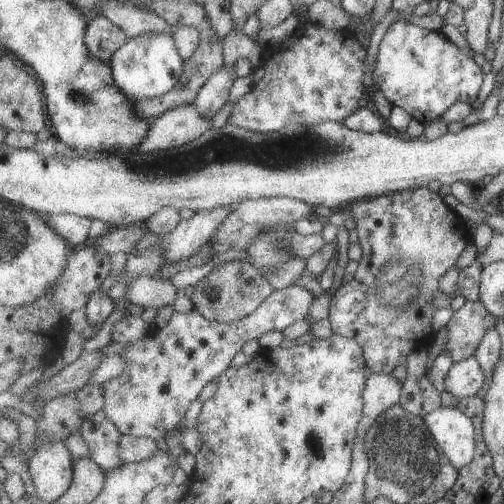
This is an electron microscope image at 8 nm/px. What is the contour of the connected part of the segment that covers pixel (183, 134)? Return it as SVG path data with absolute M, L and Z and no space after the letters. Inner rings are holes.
M192 103L169 110L158 118L151 118L149 124L151 124L151 130L149 130L147 138L132 153L151 154L167 149L183 148L188 143L199 138L201 134L205 134L207 130L210 130L211 126L213 126L213 120L203 118Z

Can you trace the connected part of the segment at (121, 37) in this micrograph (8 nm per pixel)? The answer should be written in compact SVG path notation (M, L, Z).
M97 16L92 19L85 34L85 44L89 52L110 62L111 58L128 42L127 34L119 29L109 18Z

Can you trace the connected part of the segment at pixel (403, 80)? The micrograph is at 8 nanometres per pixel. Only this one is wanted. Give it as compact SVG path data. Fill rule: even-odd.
M401 19L389 26L380 42L374 83L391 105L405 108L411 118L424 126L425 122L444 117L456 103L475 105L485 71L475 62L472 50L461 50L439 30L419 28Z

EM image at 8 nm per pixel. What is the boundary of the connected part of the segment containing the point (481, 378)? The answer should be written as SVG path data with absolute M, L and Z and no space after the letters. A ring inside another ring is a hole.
M475 356L460 362L453 362L445 379L446 391L457 399L476 396L485 384L485 374Z

